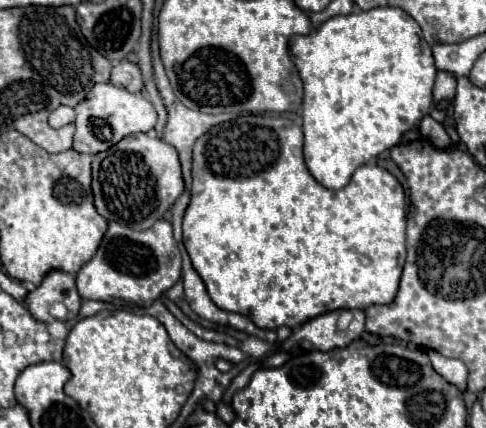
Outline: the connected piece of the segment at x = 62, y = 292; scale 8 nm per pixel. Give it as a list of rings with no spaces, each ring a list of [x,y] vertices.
[[[53,270],[45,276],[45,280],[25,296],[25,304],[29,314],[39,322],[53,322],[53,316],[49,314],[51,304],[63,302],[69,310],[67,318],[75,318],[81,306],[81,296],[77,294],[75,276]]]

